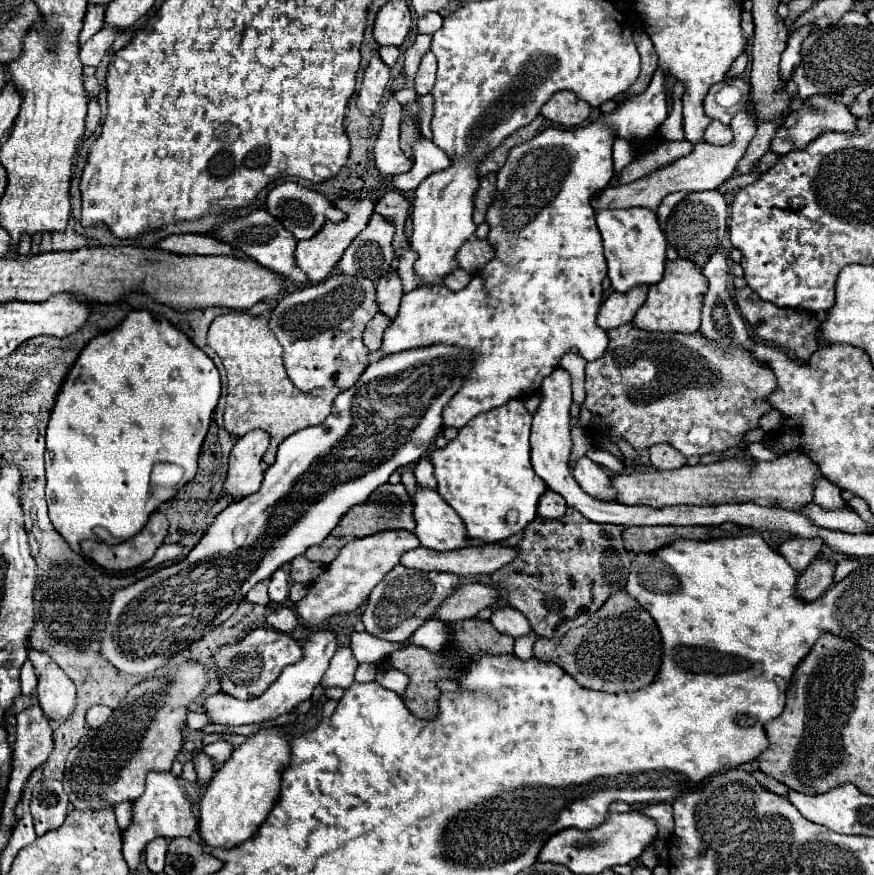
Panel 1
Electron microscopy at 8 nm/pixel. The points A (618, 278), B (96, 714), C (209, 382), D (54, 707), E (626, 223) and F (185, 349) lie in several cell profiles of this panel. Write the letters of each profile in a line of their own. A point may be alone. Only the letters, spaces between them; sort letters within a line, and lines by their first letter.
A E
B
C F
D

